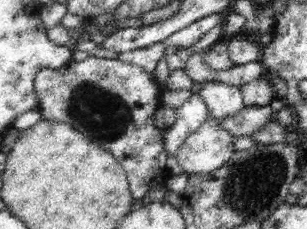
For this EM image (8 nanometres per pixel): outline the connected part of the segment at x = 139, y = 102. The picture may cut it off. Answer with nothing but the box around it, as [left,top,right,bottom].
[34,56,173,199]

